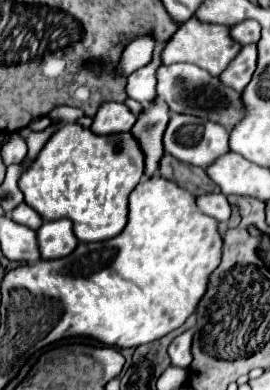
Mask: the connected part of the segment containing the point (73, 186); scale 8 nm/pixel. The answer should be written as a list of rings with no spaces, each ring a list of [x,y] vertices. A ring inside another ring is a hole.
[[[64,124],[62,128],[56,130],[56,134],[46,142],[46,146],[40,150],[36,162],[32,164],[32,168],[28,172],[24,172],[24,176],[20,178],[20,190],[24,192],[24,202],[28,206],[32,206],[44,220],[60,220],[60,218],[70,218],[74,222],[74,234],[80,242],[100,242],[100,240],[110,240],[114,236],[118,236],[126,222],[128,222],[128,196],[134,190],[134,186],[142,180],[144,176],[144,152],[140,148],[140,142],[134,138],[132,132],[120,132],[120,134],[108,134],[108,136],[96,136],[92,130],[80,126],[80,124]]]

